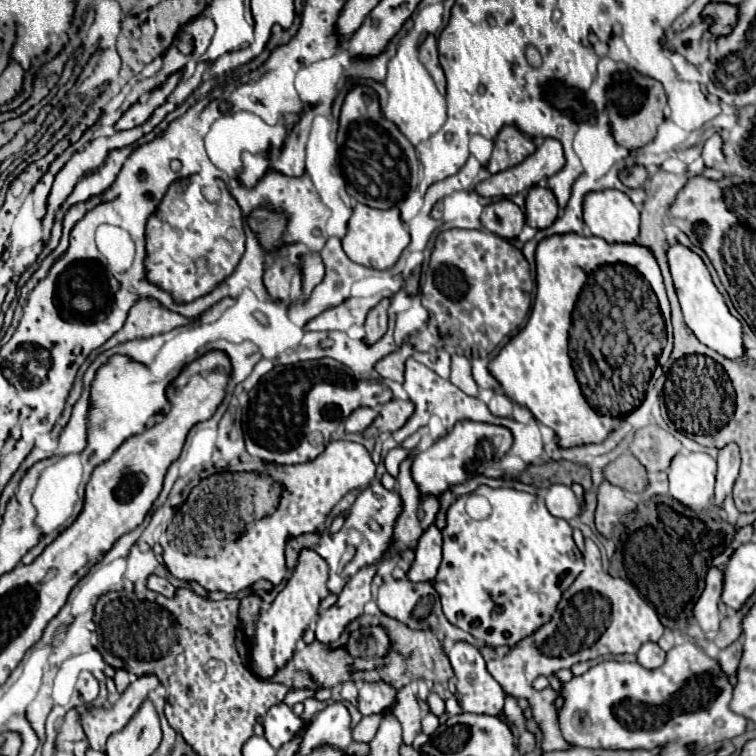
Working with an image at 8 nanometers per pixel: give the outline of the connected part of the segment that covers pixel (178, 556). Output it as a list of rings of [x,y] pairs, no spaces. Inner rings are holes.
[[[332,441],[314,461],[302,465],[266,465],[268,475],[278,479],[284,485],[284,493],[278,509],[260,521],[256,521],[238,541],[226,545],[216,557],[192,557],[184,555],[162,539],[164,547],[164,563],[168,571],[182,581],[196,581],[208,591],[224,591],[238,593],[258,579],[268,579],[274,585],[282,583],[286,577],[286,539],[300,537],[304,533],[318,533],[320,525],[330,515],[332,507],[344,497],[344,491],[364,489],[376,480],[376,464],[362,445],[350,441]],[[342,489],[342,495],[338,495]]]

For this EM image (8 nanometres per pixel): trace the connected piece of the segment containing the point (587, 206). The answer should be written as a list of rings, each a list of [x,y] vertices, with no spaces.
[[[598,191],[584,199],[584,223],[606,243],[634,243],[640,235],[640,211],[622,191]]]

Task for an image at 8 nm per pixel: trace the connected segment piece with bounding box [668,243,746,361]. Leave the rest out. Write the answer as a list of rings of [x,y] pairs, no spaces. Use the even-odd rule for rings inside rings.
[[[674,243],[668,249],[668,263],[670,263],[670,273],[672,273],[672,279],[674,279],[678,299],[680,299],[680,305],[682,305],[684,323],[688,325],[688,329],[706,347],[714,349],[716,353],[720,353],[728,359],[740,361],[746,355],[742,323],[728,311],[728,307],[724,303],[724,297],[720,295],[720,291],[712,283],[710,271],[706,269],[704,261],[696,253],[692,253],[690,249]]]

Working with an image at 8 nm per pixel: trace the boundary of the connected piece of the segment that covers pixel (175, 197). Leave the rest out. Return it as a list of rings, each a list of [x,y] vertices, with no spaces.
[[[194,177],[178,179],[174,181],[162,201],[158,203],[156,211],[148,217],[146,221],[146,279],[160,287],[162,291],[170,293],[176,303],[192,303],[210,291],[214,291],[220,283],[224,283],[236,265],[240,263],[244,255],[244,245],[246,245],[246,235],[244,235],[244,219],[240,205],[236,199],[228,193],[224,181],[216,179],[216,185],[222,191],[220,201],[210,203],[202,195],[202,185]]]

